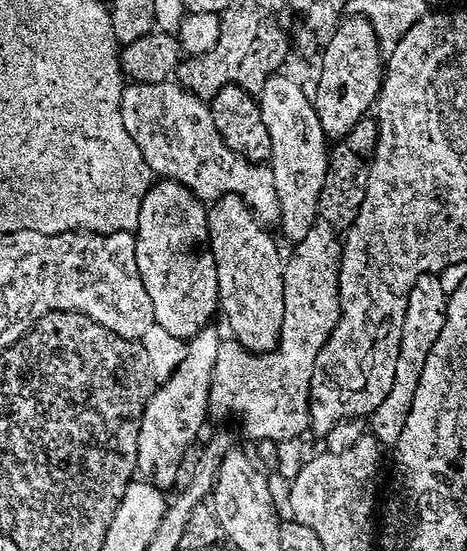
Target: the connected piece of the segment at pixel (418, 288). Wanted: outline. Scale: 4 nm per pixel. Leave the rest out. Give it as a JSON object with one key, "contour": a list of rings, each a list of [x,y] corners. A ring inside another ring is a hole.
{"contour":[[[426,273],[411,284],[407,313],[403,317],[403,337],[399,341],[399,361],[395,361],[395,381],[391,381],[391,390],[387,392],[387,397],[383,397],[379,409],[375,409],[367,419],[367,427],[373,438],[378,444],[386,448],[389,446],[389,449],[396,448],[399,433],[403,433],[403,425],[407,425],[407,413],[411,413],[415,389],[419,389],[419,377],[423,373],[423,364],[427,362],[427,353],[431,353],[431,345],[435,345],[435,337],[439,337],[447,317],[447,287],[437,279],[440,278],[436,274]]]}

